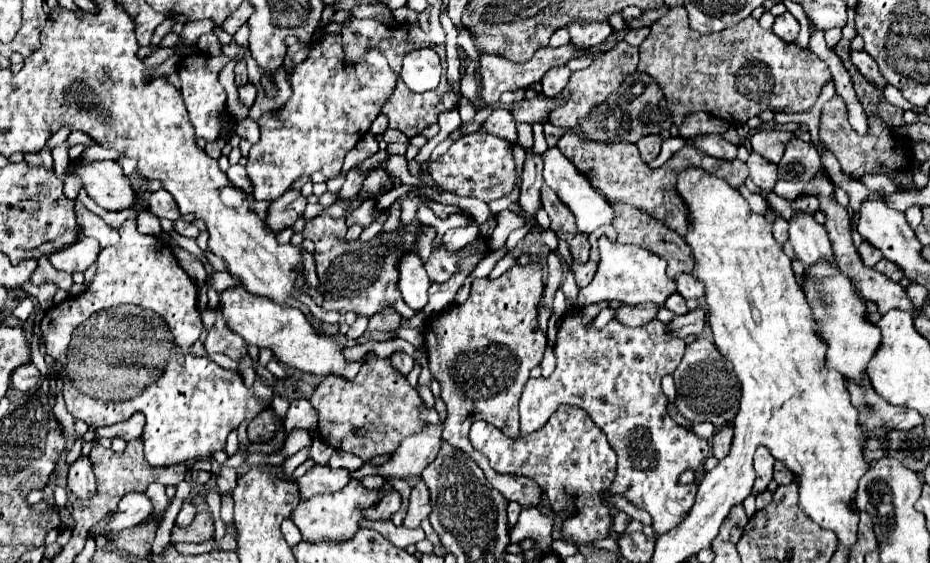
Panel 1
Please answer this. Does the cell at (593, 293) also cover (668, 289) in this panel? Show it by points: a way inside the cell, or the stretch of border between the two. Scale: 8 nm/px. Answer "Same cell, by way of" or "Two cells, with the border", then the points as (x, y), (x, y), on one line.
Same cell, by way of (631, 280)

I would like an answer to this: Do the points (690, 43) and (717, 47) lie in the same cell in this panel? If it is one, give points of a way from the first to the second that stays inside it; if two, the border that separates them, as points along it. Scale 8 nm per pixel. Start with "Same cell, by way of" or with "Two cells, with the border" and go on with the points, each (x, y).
Same cell, by way of (703, 41)

